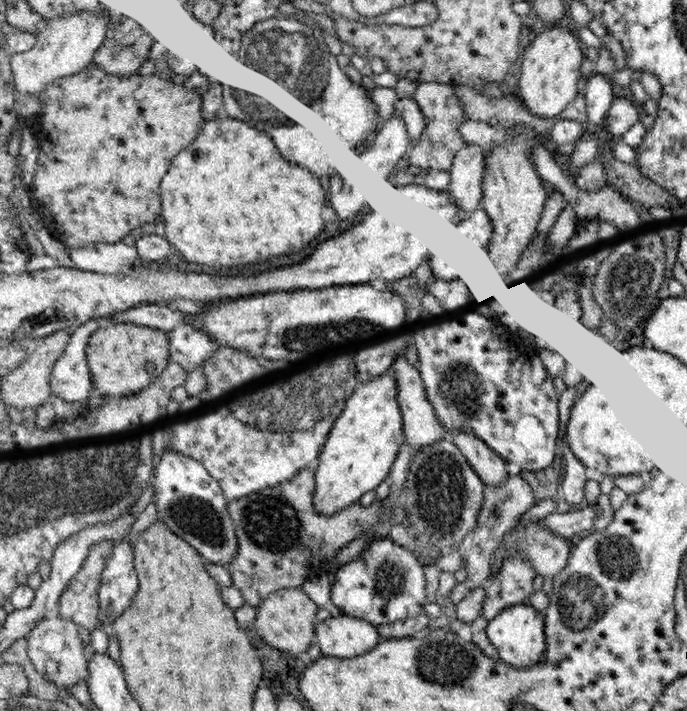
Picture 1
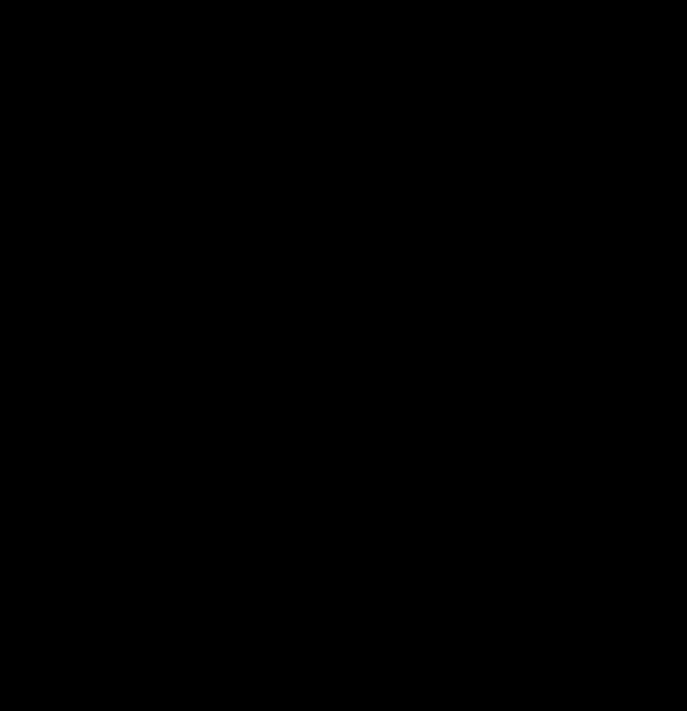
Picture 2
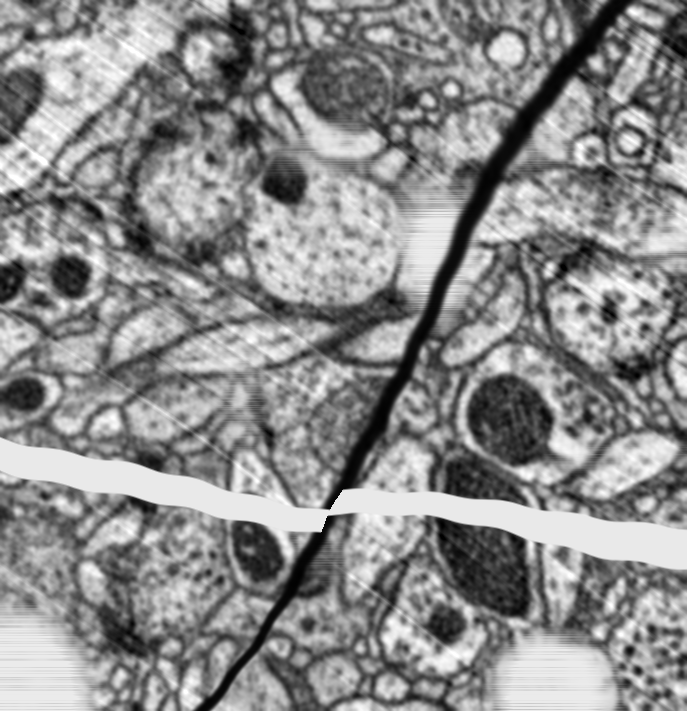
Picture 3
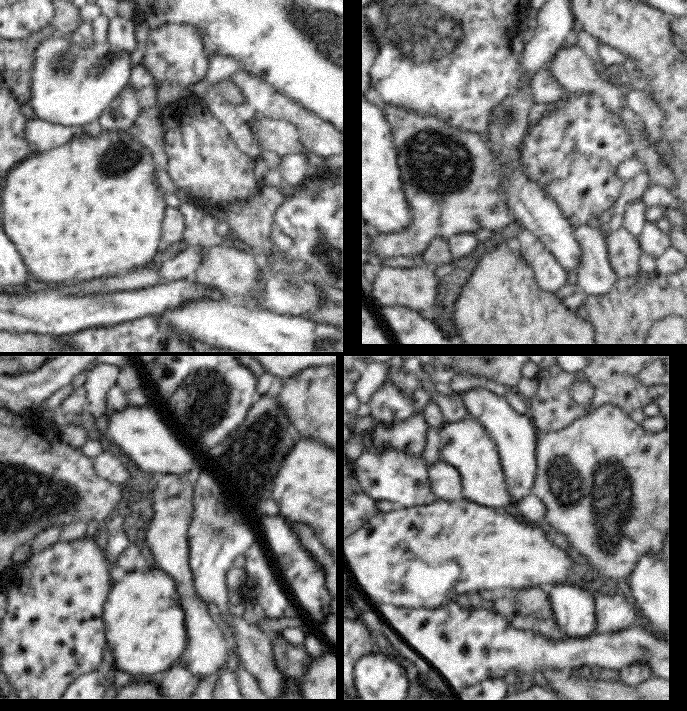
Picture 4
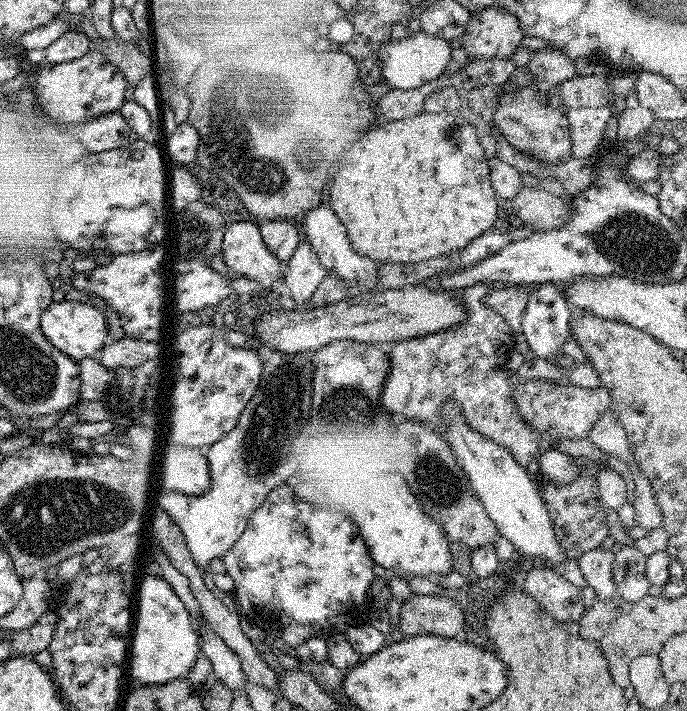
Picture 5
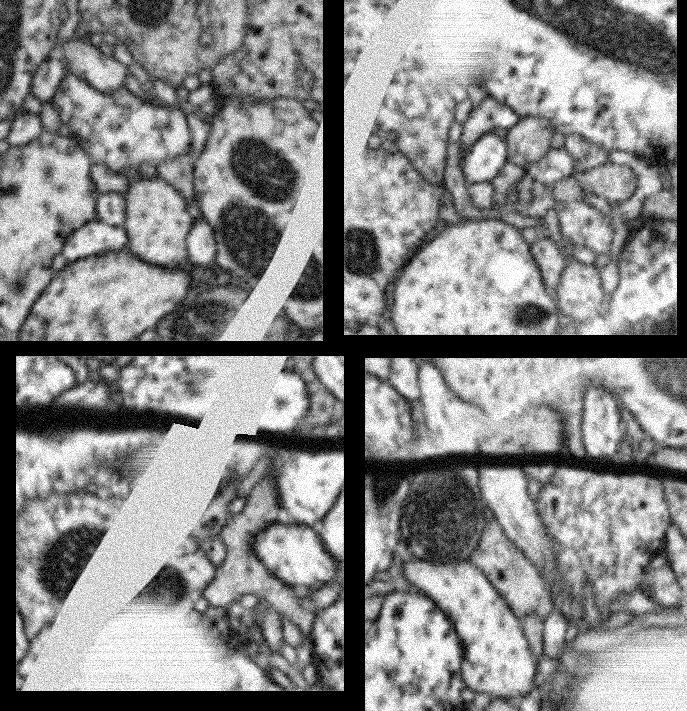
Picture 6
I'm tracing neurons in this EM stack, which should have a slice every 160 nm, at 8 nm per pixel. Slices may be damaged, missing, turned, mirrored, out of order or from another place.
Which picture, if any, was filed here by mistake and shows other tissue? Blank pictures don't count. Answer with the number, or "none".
none

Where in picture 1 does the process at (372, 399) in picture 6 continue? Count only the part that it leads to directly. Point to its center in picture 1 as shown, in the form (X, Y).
(475, 233)

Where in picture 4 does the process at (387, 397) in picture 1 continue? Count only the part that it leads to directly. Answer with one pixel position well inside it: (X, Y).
(316, 488)

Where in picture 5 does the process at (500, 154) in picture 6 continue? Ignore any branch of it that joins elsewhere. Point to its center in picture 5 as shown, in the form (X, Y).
(405, 65)

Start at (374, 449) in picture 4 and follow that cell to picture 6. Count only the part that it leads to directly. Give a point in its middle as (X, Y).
(93, 238)

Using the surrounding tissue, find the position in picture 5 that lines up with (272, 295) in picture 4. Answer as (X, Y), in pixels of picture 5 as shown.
(617, 252)

